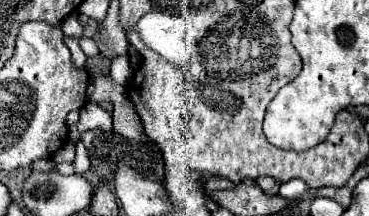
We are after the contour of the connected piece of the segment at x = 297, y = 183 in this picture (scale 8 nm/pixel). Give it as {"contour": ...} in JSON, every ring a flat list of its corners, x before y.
{"contour":[[289,180,289,182,283,182,281,188,279,188,279,194,283,198,299,198,303,192,307,190,307,184,303,180]]}

